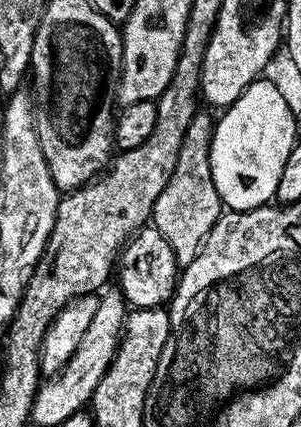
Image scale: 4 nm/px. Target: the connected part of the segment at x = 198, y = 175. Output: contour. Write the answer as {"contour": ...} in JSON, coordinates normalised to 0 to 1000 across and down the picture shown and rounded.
{"contour":[[[654,262],[618,300],[618,328],[605,328],[605,356],[591,356],[591,384],[578,384],[578,412],[565,431],[538,440],[538,459],[512,468],[502,527],[518,532],[585,595],[588,625],[628,623],[664,576],[684,562],[698,534],[731,513],[738,475],[724,440],[711,440],[711,412],[698,403],[698,347],[711,302],[708,269]]]}

